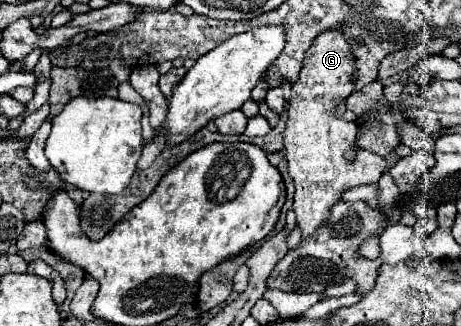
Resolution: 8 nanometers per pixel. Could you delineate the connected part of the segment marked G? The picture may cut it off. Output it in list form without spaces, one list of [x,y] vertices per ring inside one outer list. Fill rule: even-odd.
[[[340,25],[336,29],[322,31],[314,39],[314,43],[310,45],[310,49],[304,55],[302,71],[300,71],[298,79],[292,83],[292,97],[288,101],[288,121],[286,121],[286,131],[284,131],[284,151],[286,151],[286,159],[288,159],[288,173],[296,183],[294,213],[298,217],[298,227],[302,231],[302,239],[308,239],[314,233],[314,229],[322,227],[330,219],[332,207],[338,201],[342,201],[342,195],[348,189],[352,189],[356,185],[376,185],[388,165],[384,157],[378,157],[374,153],[368,153],[368,151],[356,147],[356,143],[354,143],[356,141],[356,123],[354,121],[346,121],[344,117],[332,115],[334,101],[348,97],[354,91],[354,85],[352,85],[354,67],[356,67],[356,59],[354,59],[350,41],[346,37],[346,25]],[[350,149],[356,153],[354,161],[348,161],[344,157],[344,153]]]

